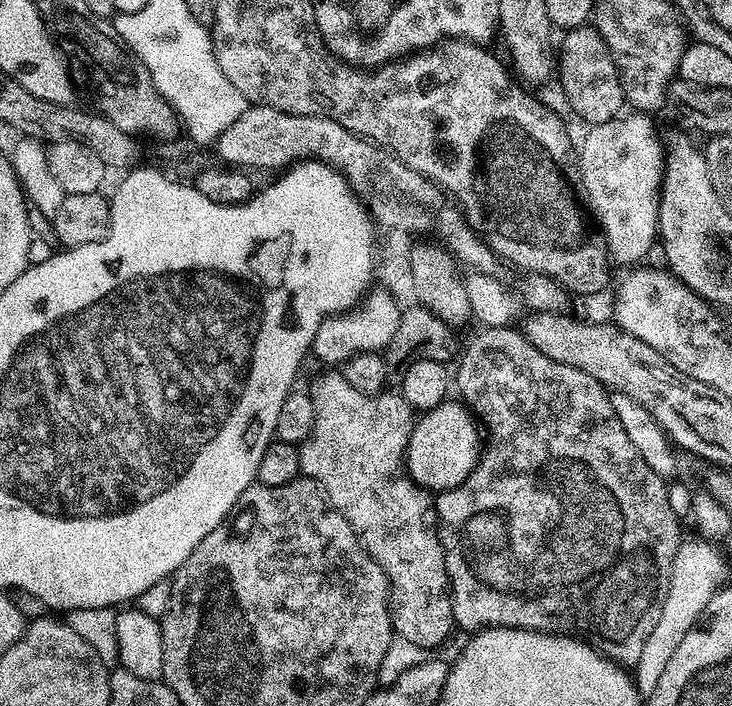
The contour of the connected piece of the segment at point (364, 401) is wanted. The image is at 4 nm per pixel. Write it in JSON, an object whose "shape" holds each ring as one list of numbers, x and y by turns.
{"shape":[[336,370,329,376,324,376,317,382,313,388,310,388,310,395,314,402,314,430,299,445,300,450,300,471,309,480,317,480,320,487,324,490,324,495,328,497,328,502,336,511,341,512,350,522,350,526,359,536,361,544,365,550,376,559,378,566,384,568,384,573,388,575,388,587,390,589,390,607,392,609,392,631,397,636,406,638,409,642,414,642,418,646,429,650,435,650,451,632,454,632,454,621,452,619,452,598,448,586,448,571,444,561,444,547,440,544,438,535,438,525,436,523,436,514,433,511,434,500,425,489,413,483,411,477,405,471,404,452,408,449,408,439,412,433,414,423,414,410,405,401,404,397,395,391,385,390,374,396,362,394,362,390,354,390,350,382]]}

